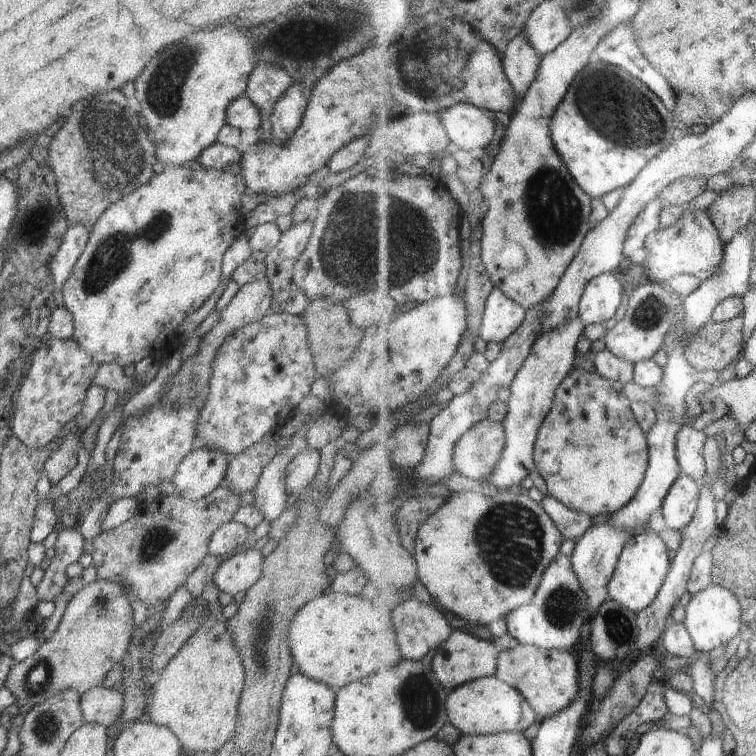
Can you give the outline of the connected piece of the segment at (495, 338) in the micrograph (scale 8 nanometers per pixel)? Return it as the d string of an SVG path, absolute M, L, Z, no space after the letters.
M500 288L490 296L480 331L480 338L487 344L506 343L527 320L528 310L508 297Z

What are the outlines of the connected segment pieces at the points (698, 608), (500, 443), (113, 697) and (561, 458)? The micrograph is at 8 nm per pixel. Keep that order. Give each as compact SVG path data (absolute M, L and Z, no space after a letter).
M717 585L710 586L707 590L694 595L687 606L687 618L690 635L695 643L695 648L702 654L712 653L712 650L726 646L739 635L746 635L743 624L743 605L739 597L731 589Z
M484 420L476 424L455 449L457 473L474 481L491 481L506 450L505 424Z
M101 685L82 694L80 709L85 723L100 724L110 729L120 721L124 702L122 692Z
M578 368L576 372L572 372L572 376L568 376L568 380L564 380L564 384L560 386L557 392L556 408L552 410L551 415L544 422L537 446L535 447L535 464L549 486L551 497L555 497L568 507L586 512L592 517L600 516L600 514L616 516L620 510L627 508L636 499L636 496L639 496L640 490L643 488L647 473L651 468L651 442L648 432L646 432L643 425L639 422L639 418L631 406L630 398L624 392L620 391L619 386L602 377L598 370L590 372Z

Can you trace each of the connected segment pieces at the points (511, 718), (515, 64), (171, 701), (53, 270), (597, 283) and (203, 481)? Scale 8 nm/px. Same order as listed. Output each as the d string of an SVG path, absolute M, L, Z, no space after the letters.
M499 676L477 679L450 692L448 715L463 735L494 735L513 731L526 733L539 723L535 706L524 694Z
M526 34L516 38L503 54L504 72L516 88L518 98L524 98L538 79L543 58L532 47Z
M214 579L207 582L201 598L207 601L208 617L164 671L154 677L145 716L153 724L168 728L190 754L214 755L235 736L237 707L245 684L243 663L226 628L219 592Z
M72 225L72 228L68 228L65 234L56 258L48 264L56 307L64 307L62 295L64 284L68 281L73 267L78 263L89 240L89 233L81 225Z
M611 273L592 280L581 301L581 314L588 326L602 324L613 325L625 310L624 296L626 286L624 277Z
M196 445L181 462L171 481L178 495L195 502L225 484L229 462L224 454Z

